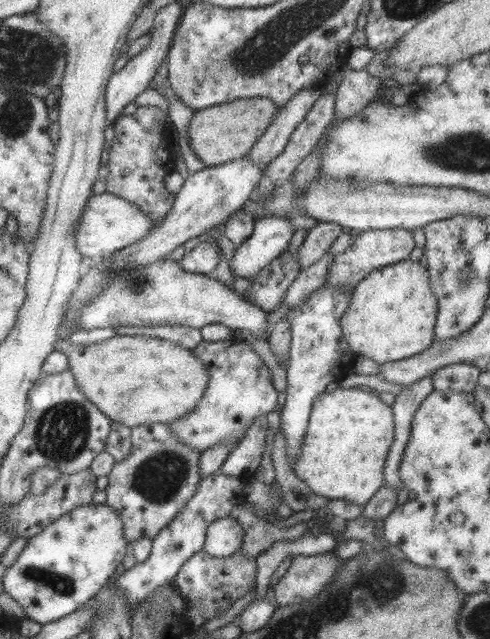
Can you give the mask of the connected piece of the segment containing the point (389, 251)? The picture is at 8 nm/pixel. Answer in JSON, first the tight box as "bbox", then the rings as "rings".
{"bbox":[324,228,414,288],"rings":[[[388,228],[361,231],[355,239],[352,239],[352,243],[344,252],[333,257],[324,285],[353,288],[363,278],[366,278],[368,273],[374,272],[374,269],[409,260],[410,252],[414,247],[412,232],[407,229]]]}

